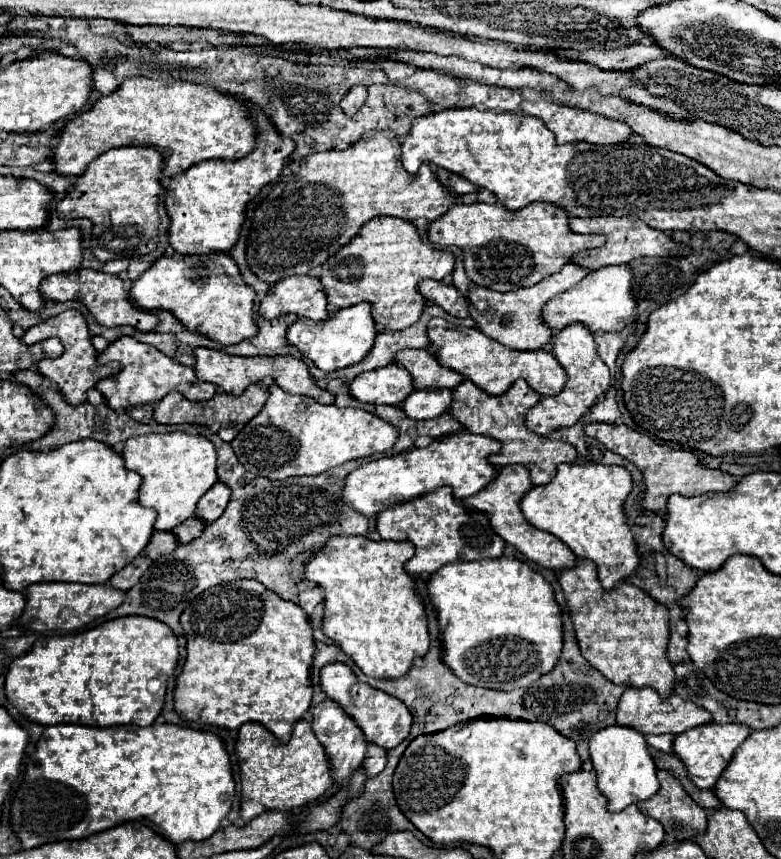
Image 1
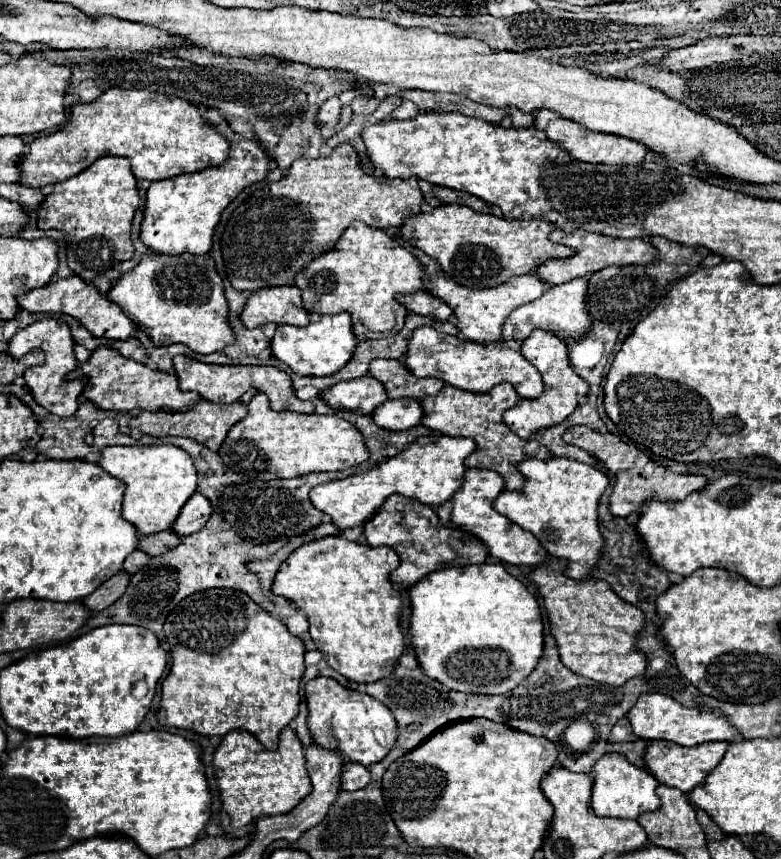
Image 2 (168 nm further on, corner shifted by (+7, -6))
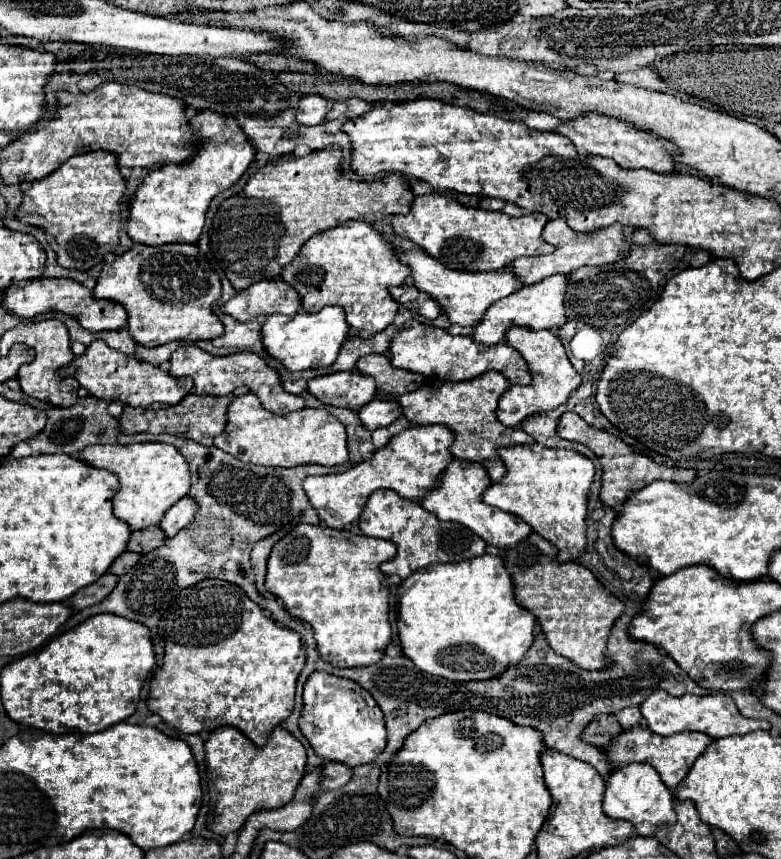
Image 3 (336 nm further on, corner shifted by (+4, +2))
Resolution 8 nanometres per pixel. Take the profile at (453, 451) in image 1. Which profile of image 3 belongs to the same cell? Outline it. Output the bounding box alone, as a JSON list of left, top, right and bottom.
[302,425,454,529]

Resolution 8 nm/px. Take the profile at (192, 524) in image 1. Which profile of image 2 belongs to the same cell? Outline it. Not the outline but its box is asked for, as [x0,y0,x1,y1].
[139,531,181,555]

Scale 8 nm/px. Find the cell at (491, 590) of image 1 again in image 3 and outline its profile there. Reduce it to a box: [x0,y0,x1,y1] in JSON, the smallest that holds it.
[398,555,536,681]

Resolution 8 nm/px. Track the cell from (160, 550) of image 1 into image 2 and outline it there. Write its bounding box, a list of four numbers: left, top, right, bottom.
[123,549,151,573]

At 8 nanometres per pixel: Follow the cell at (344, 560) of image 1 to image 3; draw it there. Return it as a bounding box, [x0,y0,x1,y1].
[266,525,396,667]

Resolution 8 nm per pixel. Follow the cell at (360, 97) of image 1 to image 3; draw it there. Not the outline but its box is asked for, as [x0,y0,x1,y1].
[296,95,330,125]

